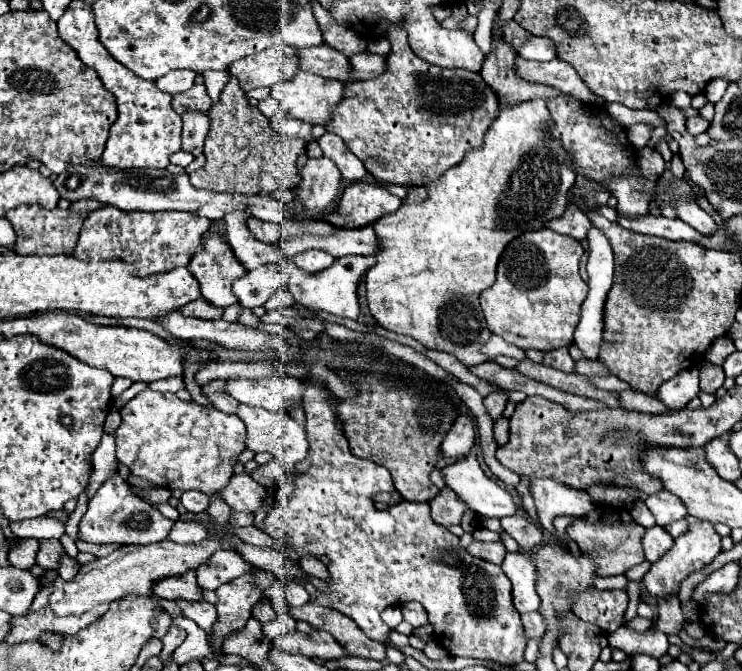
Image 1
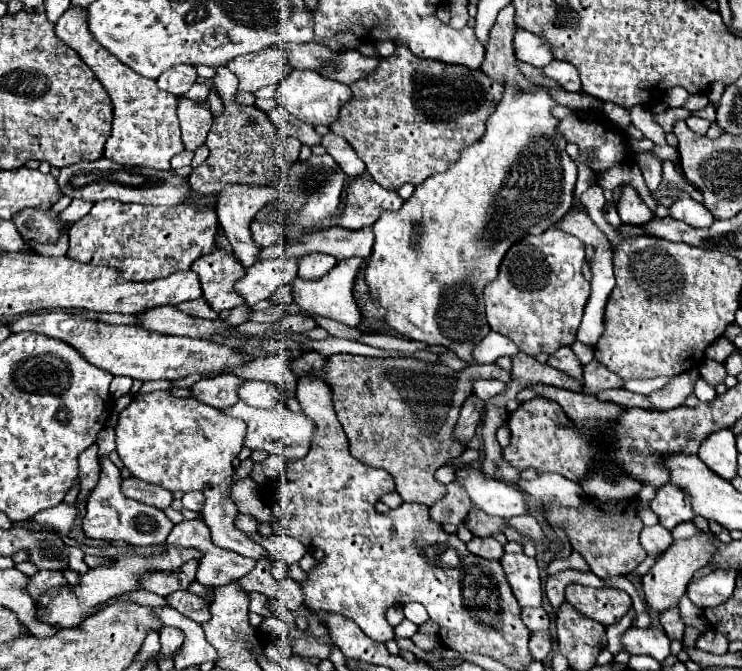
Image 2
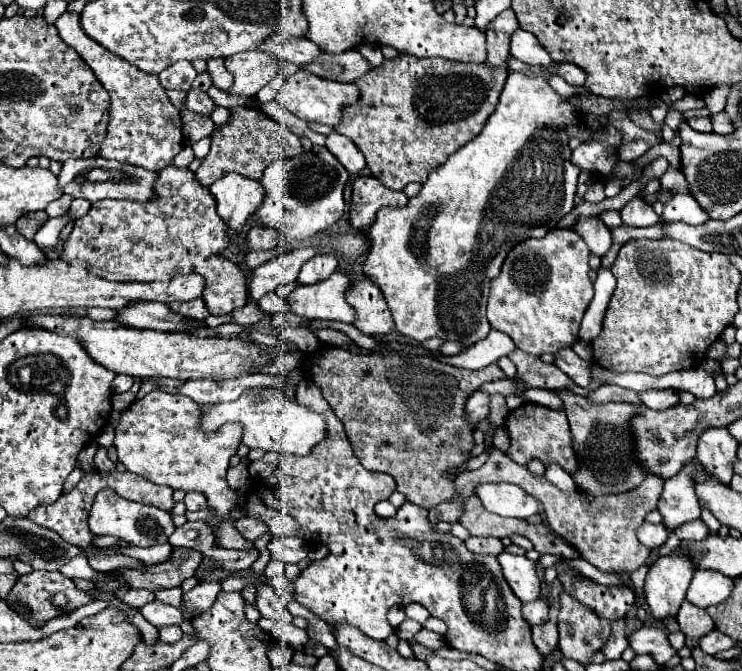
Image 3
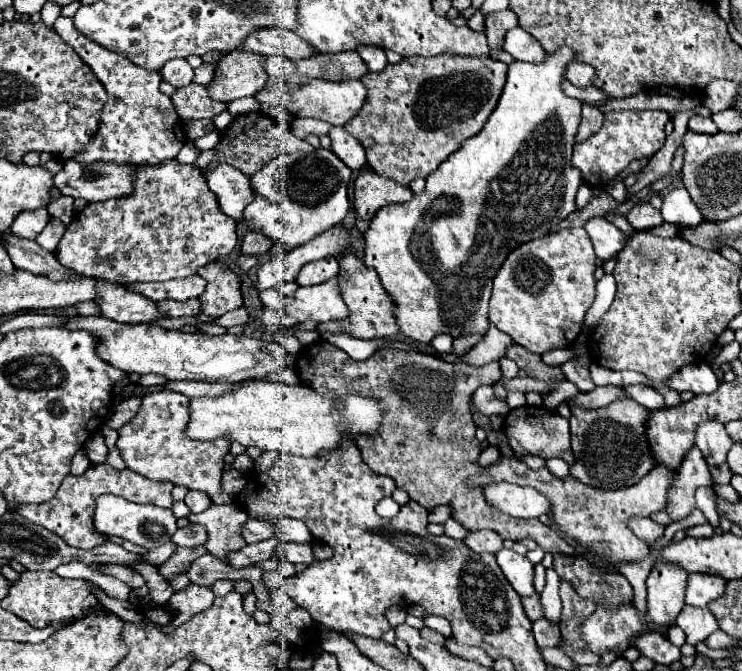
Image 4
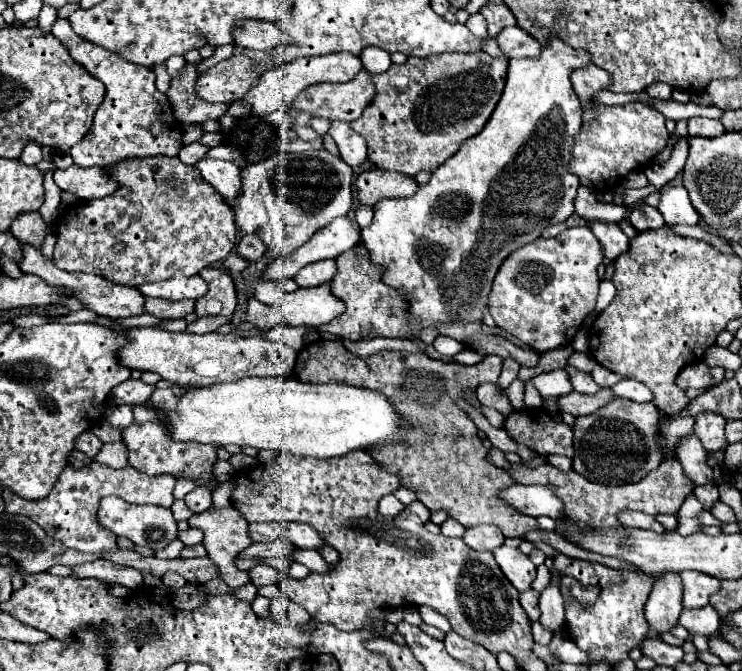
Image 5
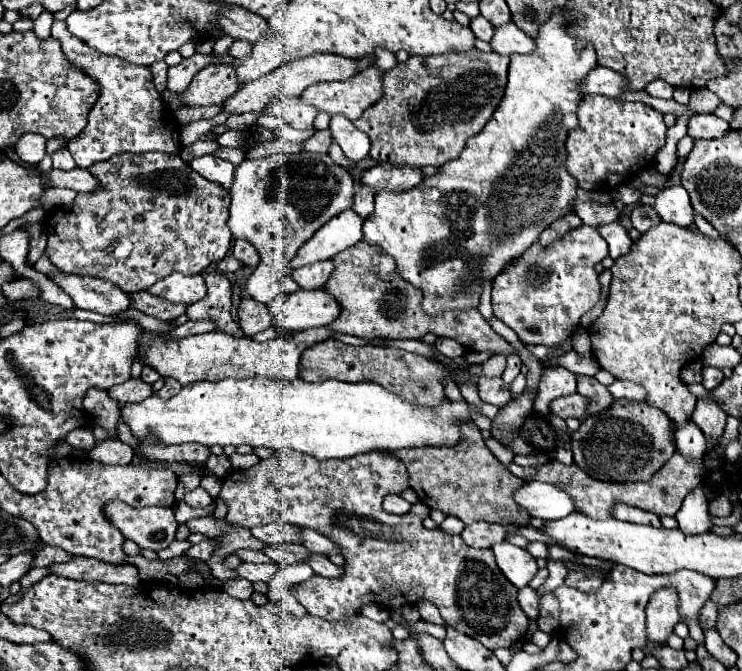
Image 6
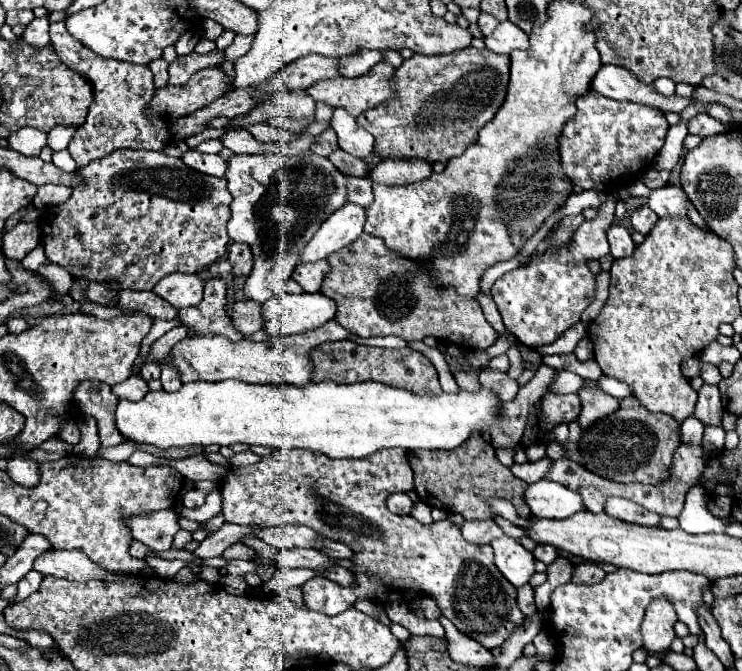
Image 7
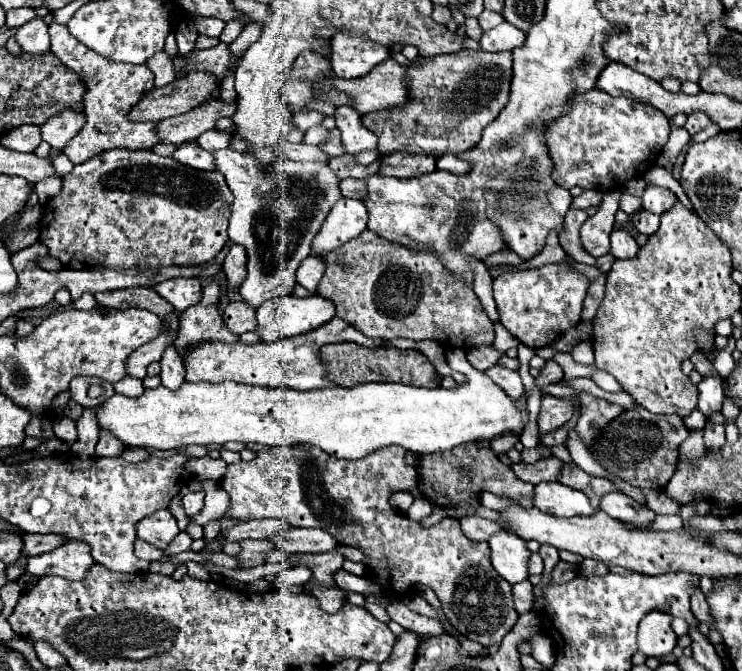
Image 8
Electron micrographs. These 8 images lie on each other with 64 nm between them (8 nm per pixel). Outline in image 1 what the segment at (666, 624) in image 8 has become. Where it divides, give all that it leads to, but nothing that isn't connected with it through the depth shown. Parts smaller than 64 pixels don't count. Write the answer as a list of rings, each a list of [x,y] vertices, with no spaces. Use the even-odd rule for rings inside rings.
[[[702,522],[702,524],[690,524],[688,526],[688,534],[678,536],[674,540],[674,546],[658,560],[652,564],[652,568],[648,570],[648,574],[642,578],[642,584],[646,586],[648,594],[656,600],[664,600],[670,594],[678,594],[680,582],[684,578],[688,578],[692,572],[702,570],[704,566],[708,566],[720,552],[720,534],[716,534],[716,530],[712,528],[712,524]]]

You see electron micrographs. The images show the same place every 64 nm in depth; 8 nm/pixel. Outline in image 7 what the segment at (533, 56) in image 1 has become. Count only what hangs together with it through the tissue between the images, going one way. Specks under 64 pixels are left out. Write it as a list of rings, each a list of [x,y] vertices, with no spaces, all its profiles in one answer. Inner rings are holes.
[[[508,20],[498,24],[494,32],[484,38],[484,44],[496,54],[510,54],[512,50],[526,50],[530,46],[528,36]]]

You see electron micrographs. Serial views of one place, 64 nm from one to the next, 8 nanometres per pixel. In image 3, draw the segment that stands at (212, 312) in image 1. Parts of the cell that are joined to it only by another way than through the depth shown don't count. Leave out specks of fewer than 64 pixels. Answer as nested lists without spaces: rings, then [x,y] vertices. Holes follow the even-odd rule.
[[[198,298],[198,300],[192,300],[192,302],[172,302],[168,304],[172,306],[172,310],[184,318],[196,318],[196,320],[204,320],[208,314],[206,306],[204,306],[204,300]]]

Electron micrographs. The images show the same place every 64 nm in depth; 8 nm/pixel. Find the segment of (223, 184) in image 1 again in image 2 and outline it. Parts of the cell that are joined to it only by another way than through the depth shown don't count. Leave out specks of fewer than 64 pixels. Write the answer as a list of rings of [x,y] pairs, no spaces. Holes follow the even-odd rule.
[[[224,66],[214,68],[216,76],[212,78],[222,102],[224,102],[224,114],[220,118],[214,118],[212,130],[206,138],[206,144],[210,148],[210,156],[204,164],[192,170],[188,176],[188,182],[196,192],[202,194],[216,194],[224,184],[228,182],[240,182],[240,184],[256,184],[256,186],[270,186],[274,180],[274,170],[280,168],[286,170],[294,160],[298,160],[302,142],[298,138],[286,136],[280,132],[266,112],[258,110],[256,106],[238,106],[234,104],[234,94],[238,80],[236,76]]]

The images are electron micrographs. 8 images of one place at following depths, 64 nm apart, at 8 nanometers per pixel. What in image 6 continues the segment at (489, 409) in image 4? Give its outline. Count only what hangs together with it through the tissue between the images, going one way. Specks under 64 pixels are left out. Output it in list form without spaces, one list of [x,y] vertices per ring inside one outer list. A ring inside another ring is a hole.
[[[480,376],[478,378],[478,390],[480,390],[480,398],[488,404],[494,404],[498,408],[502,408],[504,404],[508,404],[512,400],[510,388],[504,384],[502,378],[488,378],[488,376]]]

